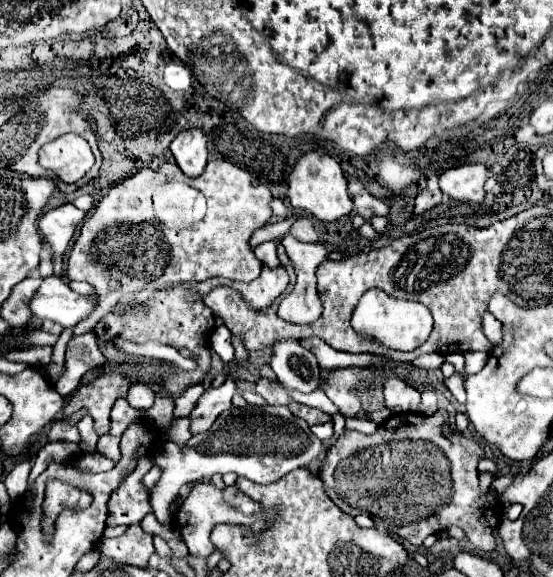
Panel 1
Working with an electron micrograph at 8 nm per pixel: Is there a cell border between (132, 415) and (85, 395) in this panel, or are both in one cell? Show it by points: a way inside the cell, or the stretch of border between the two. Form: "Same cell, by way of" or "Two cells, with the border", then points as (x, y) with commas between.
Two cells, with the border (108, 433), (108, 430), (110, 429), (110, 412), (112, 411), (112, 406), (114, 405), (114, 402), (118, 398), (127, 397)

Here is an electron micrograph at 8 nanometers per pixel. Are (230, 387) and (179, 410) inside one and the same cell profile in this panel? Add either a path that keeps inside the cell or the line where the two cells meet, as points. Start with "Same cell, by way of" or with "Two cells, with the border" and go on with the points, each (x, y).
Two cells, with the border (189, 417), (189, 413), (194, 409), (194, 406), (196, 405), (198, 398), (202, 394), (204, 394), (206, 390)

